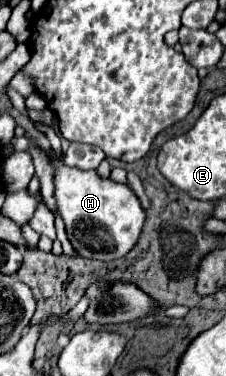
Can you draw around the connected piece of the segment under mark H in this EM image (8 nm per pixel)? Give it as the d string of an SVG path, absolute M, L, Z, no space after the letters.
M46 152L54 168L54 198L58 214L66 224L66 234L76 254L96 260L116 260L126 256L138 240L144 224L144 208L126 186L102 178L96 170L80 170L64 164L64 154Z

